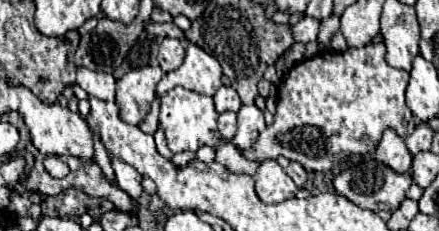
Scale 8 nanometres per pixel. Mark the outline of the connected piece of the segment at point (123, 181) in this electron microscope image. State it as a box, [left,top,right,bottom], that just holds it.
[113,160,143,200]

